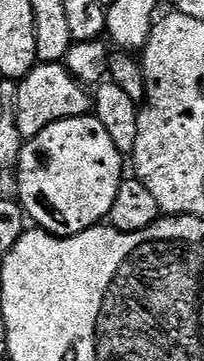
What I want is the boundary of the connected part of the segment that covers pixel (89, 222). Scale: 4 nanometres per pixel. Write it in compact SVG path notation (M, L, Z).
M94 114L74 116L53 126L45 126L41 134L26 141L21 150L19 167L19 193L17 199L28 217L36 220L38 227L52 236L76 236L85 230L102 225L111 215L113 198L117 198L119 184L125 178L124 153L113 146L113 138Z

